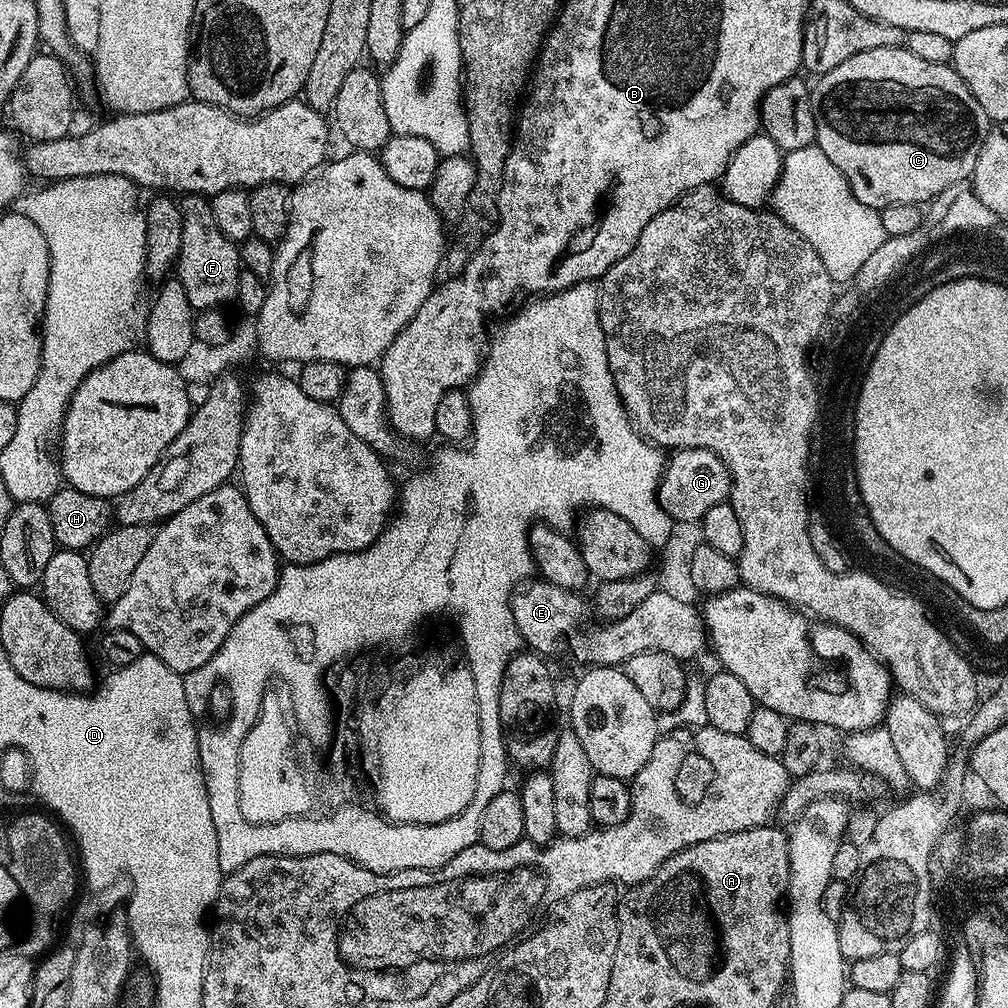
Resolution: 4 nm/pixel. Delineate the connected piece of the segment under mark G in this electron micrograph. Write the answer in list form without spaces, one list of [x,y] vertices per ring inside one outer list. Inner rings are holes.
[[[682,448],[671,453],[660,477],[660,505],[673,521],[695,525],[703,520],[706,510],[725,503],[732,491],[733,473],[714,454],[705,448]]]

